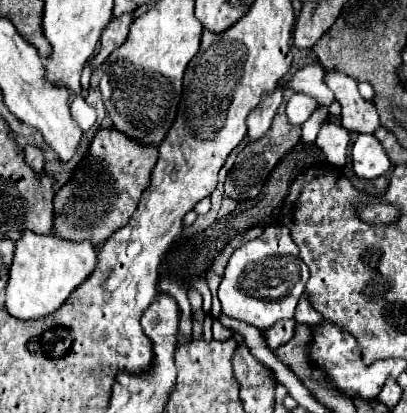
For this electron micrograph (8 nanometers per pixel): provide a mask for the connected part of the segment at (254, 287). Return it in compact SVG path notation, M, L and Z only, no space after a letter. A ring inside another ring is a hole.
M273 223L265 227L261 237L233 251L223 281L219 285L221 311L227 317L245 321L265 331L281 319L293 319L293 311L297 307L299 297L303 295L307 279L309 269L301 261L299 249L293 243L289 231Z

